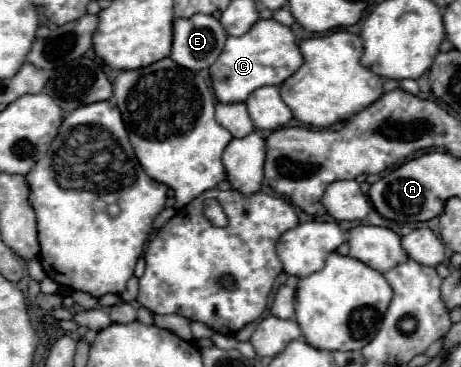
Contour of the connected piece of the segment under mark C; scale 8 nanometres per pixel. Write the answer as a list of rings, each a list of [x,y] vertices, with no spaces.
[[[259,20],[251,32],[243,36],[229,36],[223,52],[209,68],[211,86],[219,102],[245,102],[249,94],[261,86],[281,86],[303,64],[299,42],[289,26],[277,20]]]

